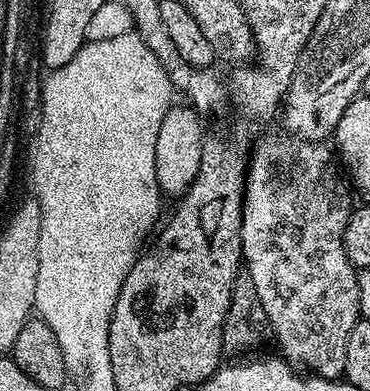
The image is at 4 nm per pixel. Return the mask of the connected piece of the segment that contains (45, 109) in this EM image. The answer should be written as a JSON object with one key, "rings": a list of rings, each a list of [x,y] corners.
{"rings":[[[136,31],[99,42],[86,40],[81,49],[75,51],[75,59],[71,59],[71,63],[63,63],[63,67],[52,70],[48,76],[49,78],[47,76],[44,78],[39,102],[41,124],[35,155],[35,167],[38,174],[37,190],[39,190],[39,207],[41,208],[39,279],[35,283],[35,313],[40,320],[47,323],[47,327],[51,327],[51,331],[55,331],[55,339],[73,341],[87,335],[109,333],[111,315],[115,311],[119,291],[150,236],[149,228],[153,224],[154,226],[158,224],[157,216],[161,213],[163,194],[155,175],[155,139],[159,139],[159,126],[163,124],[163,115],[167,115],[167,111],[174,104],[175,90],[169,81],[167,71],[161,66],[151,47],[147,47],[141,34]]]}

